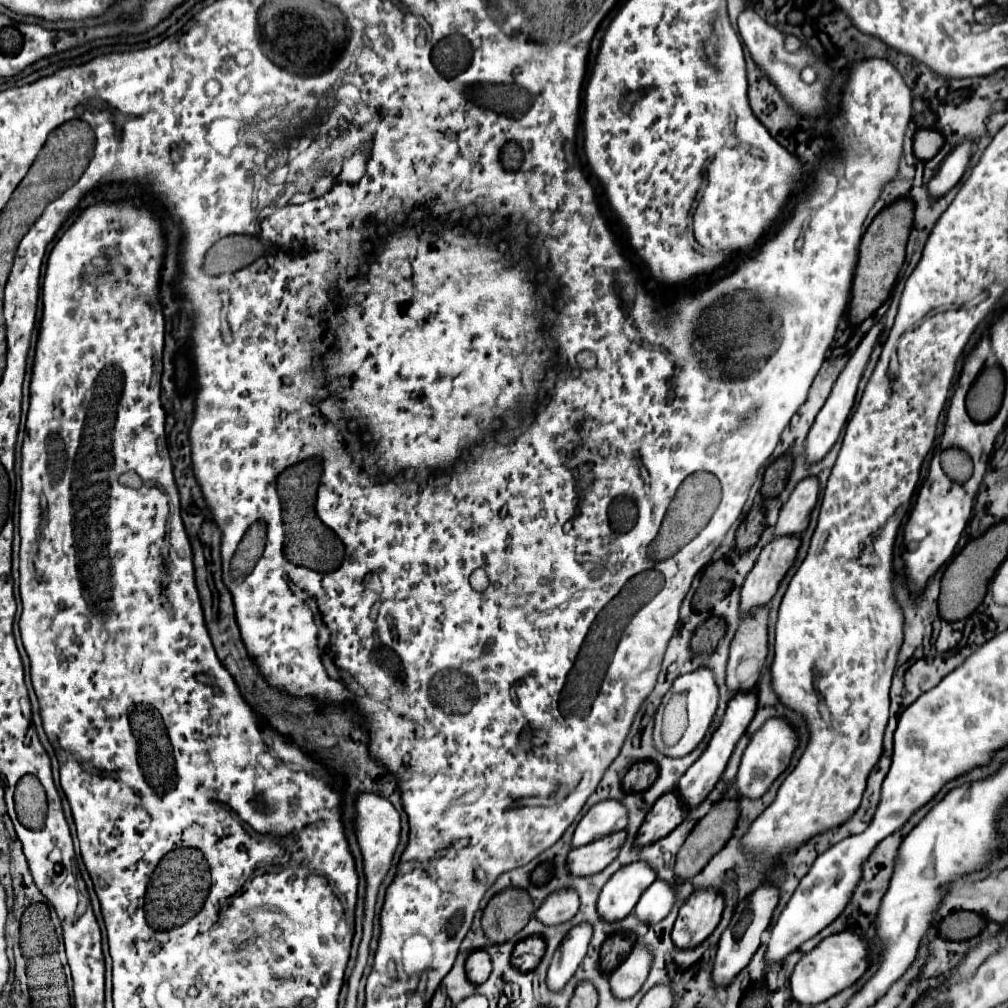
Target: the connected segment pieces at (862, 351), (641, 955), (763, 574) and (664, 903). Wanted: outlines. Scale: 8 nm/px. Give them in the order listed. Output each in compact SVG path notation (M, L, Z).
M878 322L876 326L870 328L870 332L862 338L862 342L860 342L860 346L856 348L856 352L850 356L846 368L840 372L840 376L838 376L838 380L836 380L836 384L834 384L834 388L832 388L832 392L830 392L826 404L824 404L822 410L818 412L818 416L816 416L816 420L814 420L814 424L812 424L810 432L808 432L806 450L804 450L804 454L806 454L806 464L816 464L816 462L820 462L820 460L830 452L830 448L836 444L836 440L838 440L838 436L840 436L840 432L842 432L842 428L844 428L844 424L846 424L846 420L848 420L848 416L850 416L850 410L852 410L852 406L854 406L858 382L860 382L862 372L864 372L864 368L866 368L866 364L868 364L870 352L872 352L872 348L874 348L874 342L876 342L880 330L882 330L882 322Z
M636 946L630 952L630 956L612 972L612 976L610 976L612 994L618 1000L632 998L642 988L648 972L650 972L650 962L652 962L650 952L642 946Z
M798 536L776 538L768 546L764 546L742 586L742 594L740 594L742 616L748 612L752 614L756 608L770 602L770 598L778 590L780 580L794 562L798 546L800 546Z
M656 880L638 900L636 908L634 908L634 916L640 922L660 922L662 918L666 918L666 914L670 912L672 904L676 902L674 896L674 888L662 880Z

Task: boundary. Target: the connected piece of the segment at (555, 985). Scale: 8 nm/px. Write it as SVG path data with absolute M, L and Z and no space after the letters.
M578 924L578 926L574 926L574 930L568 932L568 936L562 940L560 948L556 950L556 954L550 962L548 976L546 976L548 990L552 990L552 992L564 990L564 986L576 974L580 962L586 956L590 936L592 936L590 924Z

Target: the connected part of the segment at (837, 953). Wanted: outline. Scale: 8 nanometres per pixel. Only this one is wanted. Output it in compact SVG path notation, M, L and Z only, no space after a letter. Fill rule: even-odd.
M838 932L830 938L824 938L812 952L804 954L802 960L796 964L790 976L792 998L804 1006L814 1006L832 998L834 994L852 986L866 972L868 968L866 960L868 960L868 948L858 934Z

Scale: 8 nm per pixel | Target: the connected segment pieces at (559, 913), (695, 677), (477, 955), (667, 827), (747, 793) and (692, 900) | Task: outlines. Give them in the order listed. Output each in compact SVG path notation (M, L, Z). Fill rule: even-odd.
M558 890L546 898L546 902L536 910L536 918L546 926L560 926L568 922L578 912L578 894L574 890Z
M698 668L690 674L678 676L672 690L666 694L666 700L674 694L682 694L686 698L688 728L676 746L662 748L660 754L666 754L668 758L682 758L702 742L706 730L710 728L718 706L718 686L708 668Z
M476 950L476 952L472 952L468 956L468 960L466 960L466 974L468 974L468 980L472 984L486 982L486 978L490 976L490 970L492 970L490 956L484 950Z
M676 792L664 794L646 814L646 820L642 822L634 842L638 842L638 846L650 846L652 842L670 834L684 820L686 814L688 812L686 808L682 808L682 802Z
M772 718L768 720L752 738L748 748L744 750L738 774L736 774L736 788L738 788L738 796L740 798L748 798L748 800L758 800L768 788L770 784L786 770L790 756L796 748L796 734L790 728L790 724L782 718Z
M702 890L692 894L676 918L672 930L672 942L678 950L690 950L700 946L712 930L718 926L724 910L722 894L714 890Z

